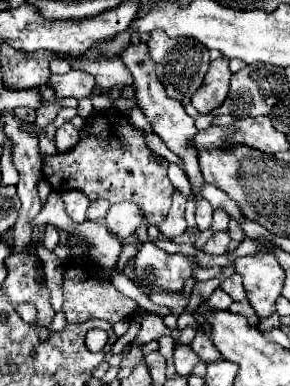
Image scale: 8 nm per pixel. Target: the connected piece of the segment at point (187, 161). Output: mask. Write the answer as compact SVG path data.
M137 42L137 44L129 44L121 54L119 58L123 60L123 64L129 68L129 72L133 74L133 88L135 88L135 102L139 106L139 110L145 114L145 118L149 120L153 132L167 144L167 148L171 152L175 152L183 164L185 164L185 172L189 176L189 182L193 186L193 196L195 198L201 198L199 190L201 186L205 184L203 176L201 176L201 170L199 170L199 162L197 162L197 150L193 150L193 146L189 146L189 138L193 138L193 134L197 132L195 128L195 122L193 118L185 112L183 104L179 100L173 100L165 94L165 88L161 86L161 82L157 80L155 76L155 66L149 58L149 52L147 52L147 44L145 42Z

